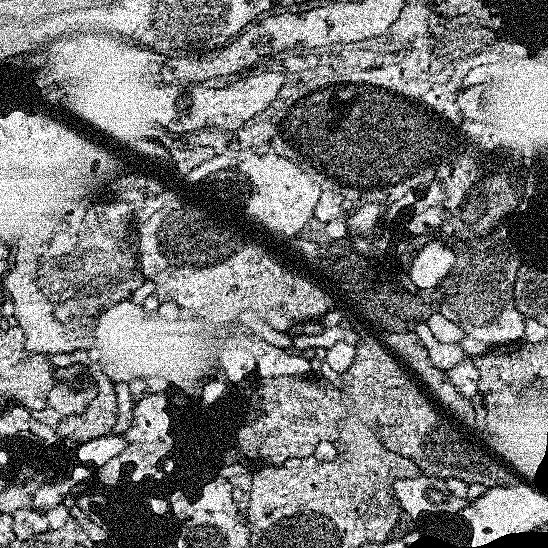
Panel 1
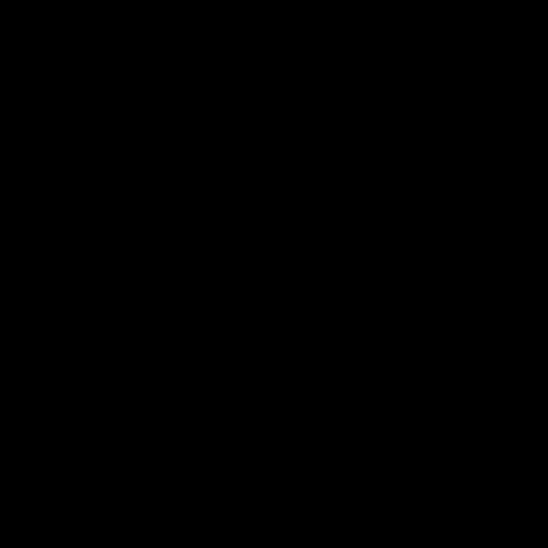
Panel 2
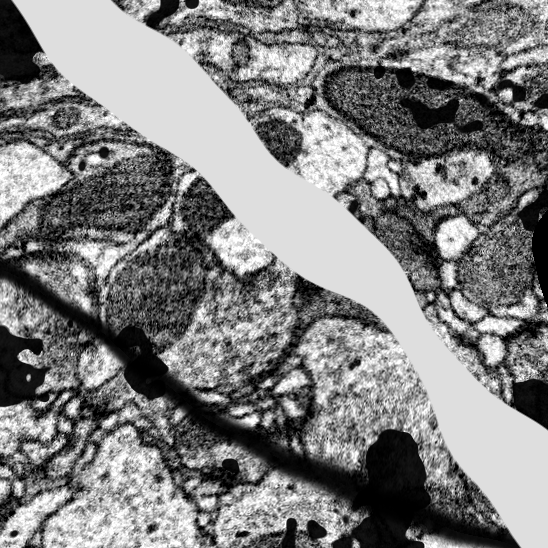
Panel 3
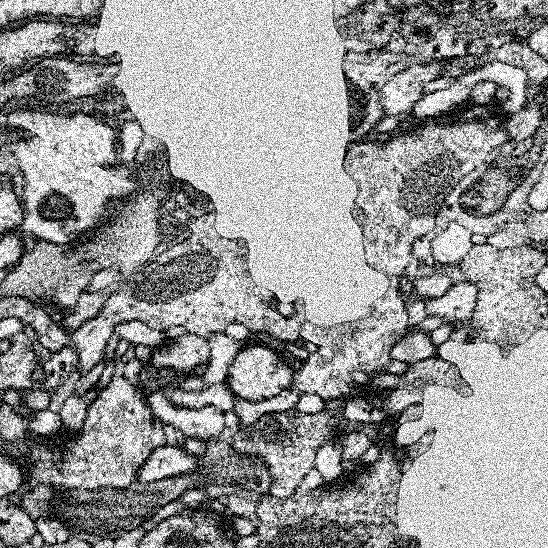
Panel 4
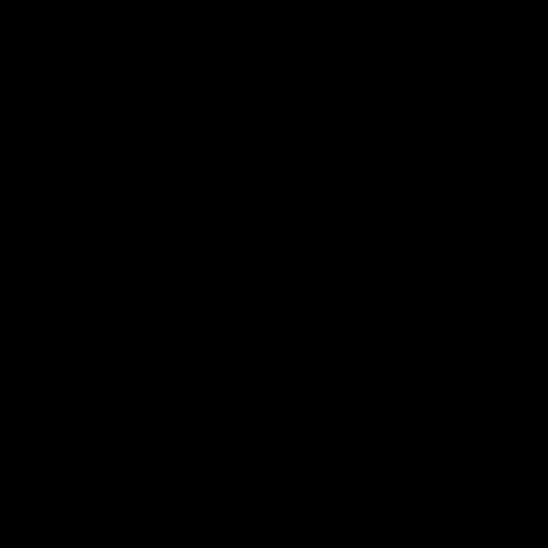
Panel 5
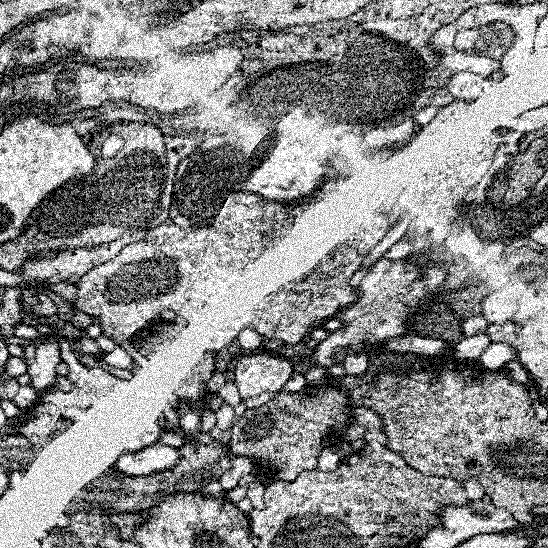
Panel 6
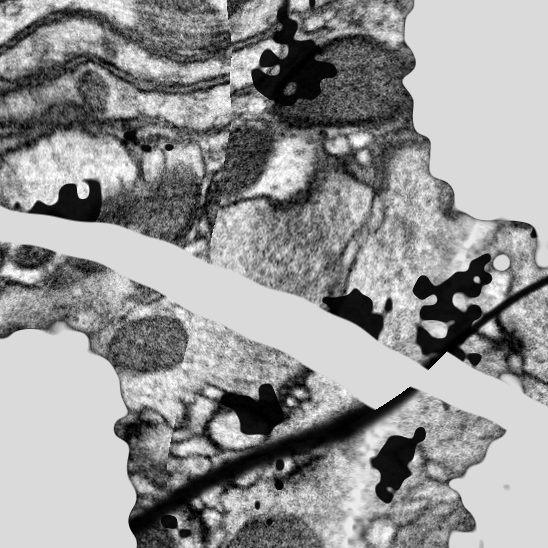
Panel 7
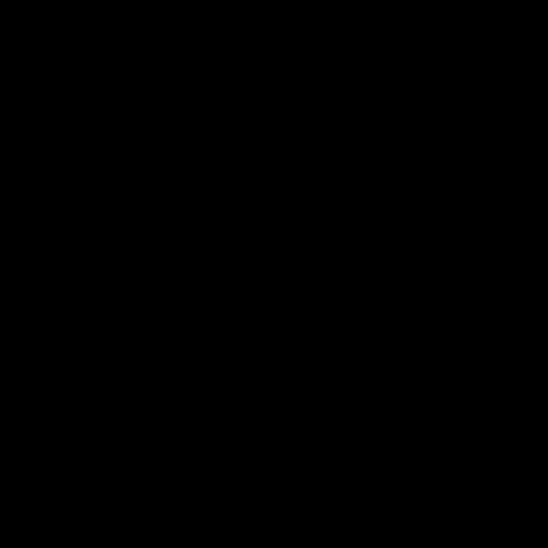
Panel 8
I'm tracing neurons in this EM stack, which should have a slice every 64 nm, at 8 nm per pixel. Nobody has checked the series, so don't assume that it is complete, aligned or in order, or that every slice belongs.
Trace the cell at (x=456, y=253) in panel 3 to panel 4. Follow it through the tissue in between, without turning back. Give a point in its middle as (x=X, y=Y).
(x=452, y=247)

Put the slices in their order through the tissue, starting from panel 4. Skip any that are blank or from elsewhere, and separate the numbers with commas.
4, 7, 6, 1, 3

